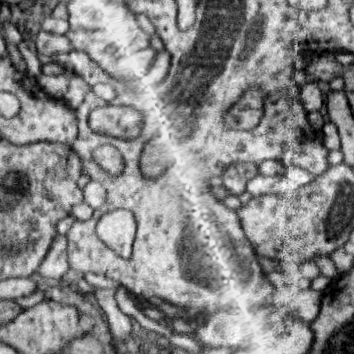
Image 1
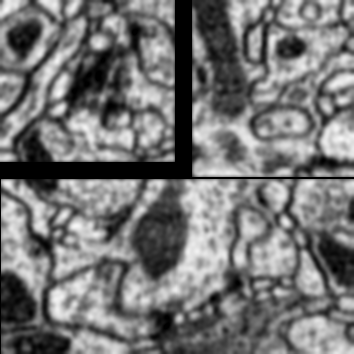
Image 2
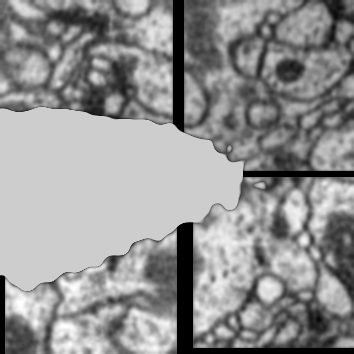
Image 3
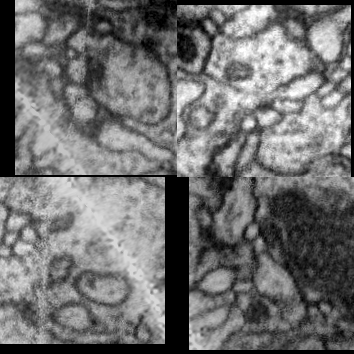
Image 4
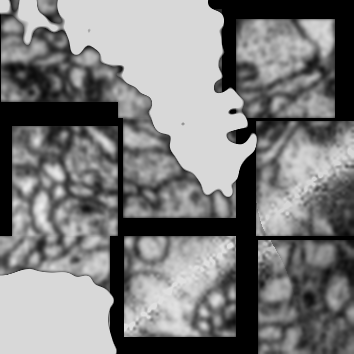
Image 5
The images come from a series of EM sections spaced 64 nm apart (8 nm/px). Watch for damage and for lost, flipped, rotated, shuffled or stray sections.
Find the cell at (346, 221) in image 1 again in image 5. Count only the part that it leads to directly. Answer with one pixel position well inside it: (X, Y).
(80, 220)

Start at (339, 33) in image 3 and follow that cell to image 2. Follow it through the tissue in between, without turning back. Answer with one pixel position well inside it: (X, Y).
(349, 12)

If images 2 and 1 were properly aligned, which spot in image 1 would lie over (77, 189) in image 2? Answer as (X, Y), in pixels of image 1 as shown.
(308, 228)

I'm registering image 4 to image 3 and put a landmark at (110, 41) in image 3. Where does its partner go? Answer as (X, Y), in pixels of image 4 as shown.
(87, 33)

